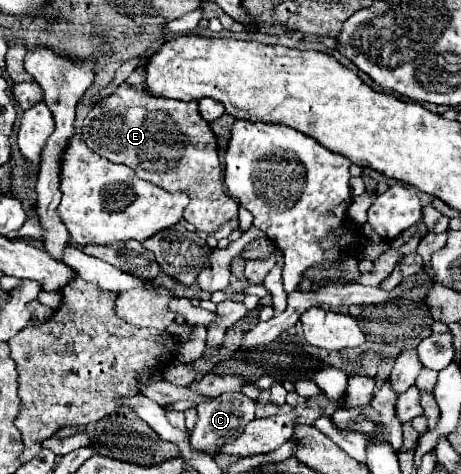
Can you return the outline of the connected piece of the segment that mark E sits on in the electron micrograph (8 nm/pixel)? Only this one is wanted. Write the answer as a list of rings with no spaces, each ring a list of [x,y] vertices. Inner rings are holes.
[[[123,82],[111,96],[103,98],[83,120],[83,142],[103,158],[133,168],[139,178],[153,182],[169,192],[183,190],[191,202],[185,220],[207,234],[217,232],[225,222],[235,220],[239,204],[227,196],[223,184],[223,164],[219,160],[217,136],[207,120],[201,118],[197,102],[181,102],[149,96],[145,86]]]

